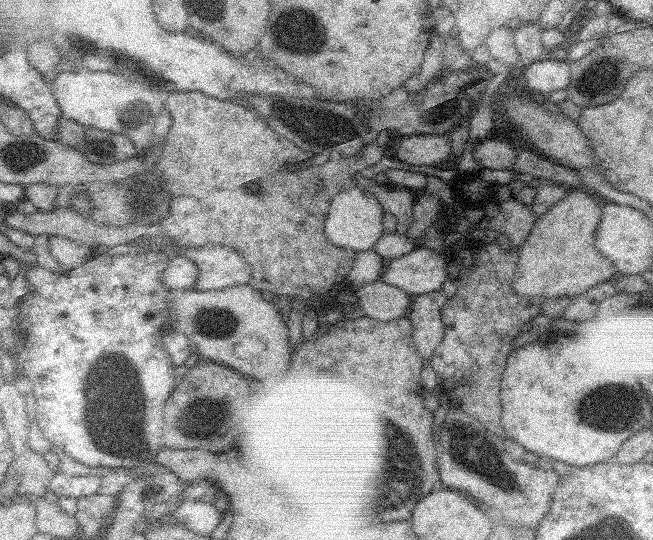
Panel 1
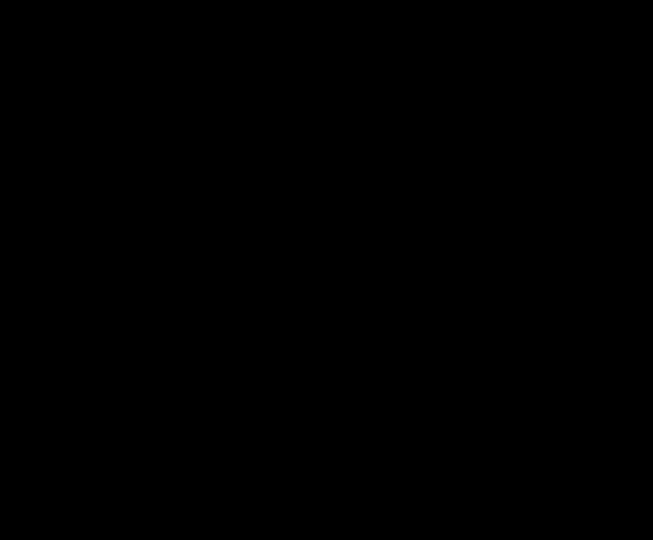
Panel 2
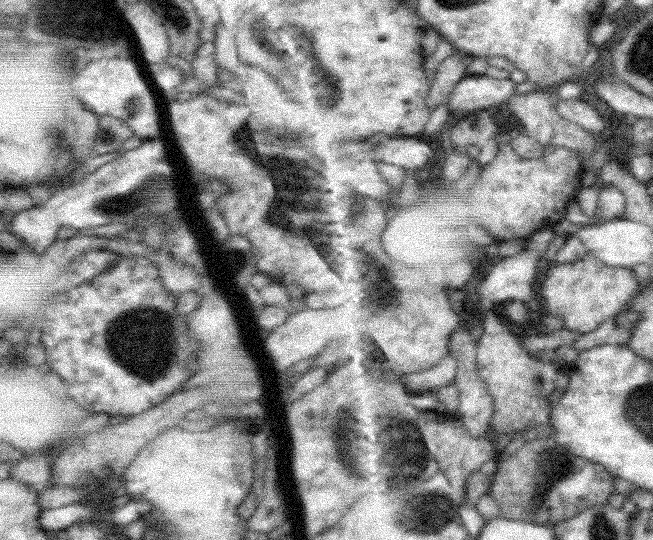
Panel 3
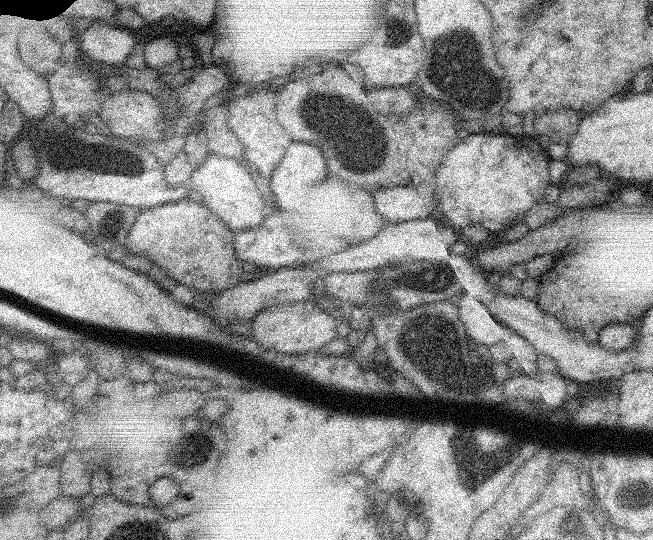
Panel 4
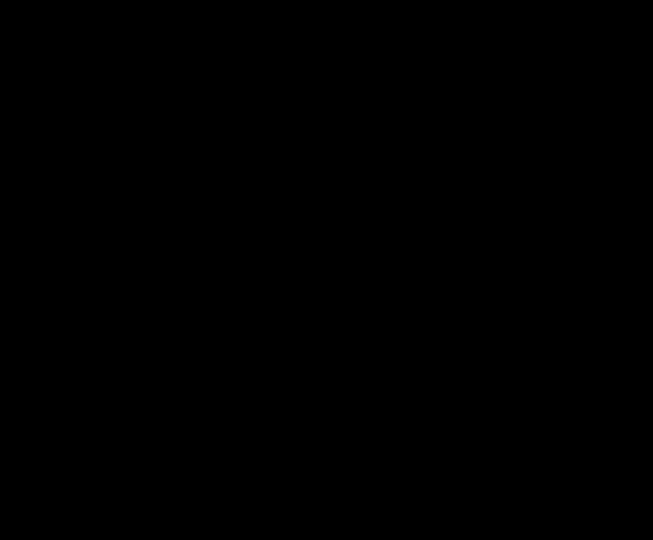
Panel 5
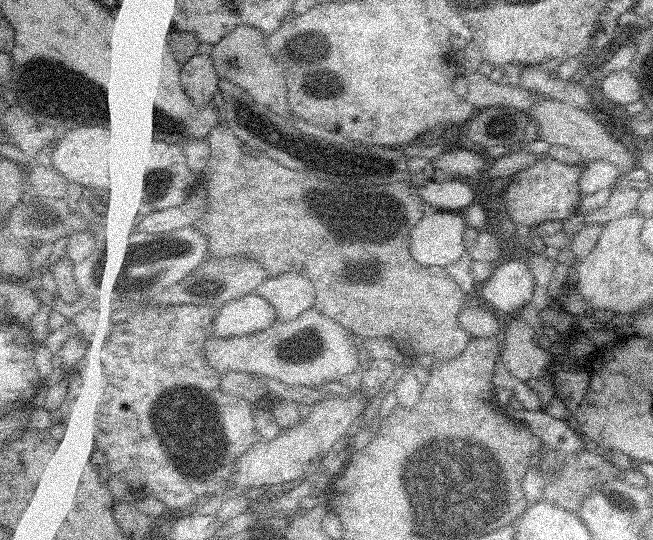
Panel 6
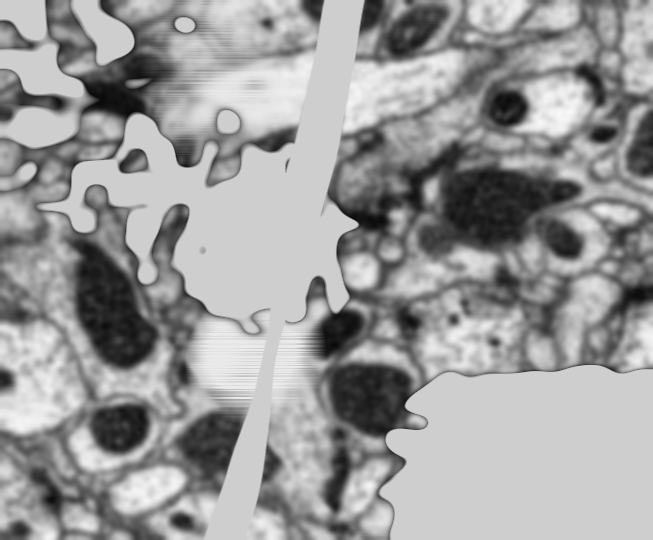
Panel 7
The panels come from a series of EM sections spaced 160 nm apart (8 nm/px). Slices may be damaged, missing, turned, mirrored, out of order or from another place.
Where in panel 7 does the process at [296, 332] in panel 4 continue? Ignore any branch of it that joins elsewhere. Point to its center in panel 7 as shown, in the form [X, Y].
[359, 271]

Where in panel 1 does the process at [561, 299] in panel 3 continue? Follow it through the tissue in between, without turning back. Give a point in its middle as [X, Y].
[559, 258]

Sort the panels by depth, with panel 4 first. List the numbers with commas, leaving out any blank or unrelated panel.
4, 3, 6, 1, 7

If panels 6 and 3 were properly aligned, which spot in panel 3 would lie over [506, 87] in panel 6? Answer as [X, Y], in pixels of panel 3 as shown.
[480, 74]

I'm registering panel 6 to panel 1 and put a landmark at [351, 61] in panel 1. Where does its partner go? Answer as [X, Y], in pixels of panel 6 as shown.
[373, 92]

